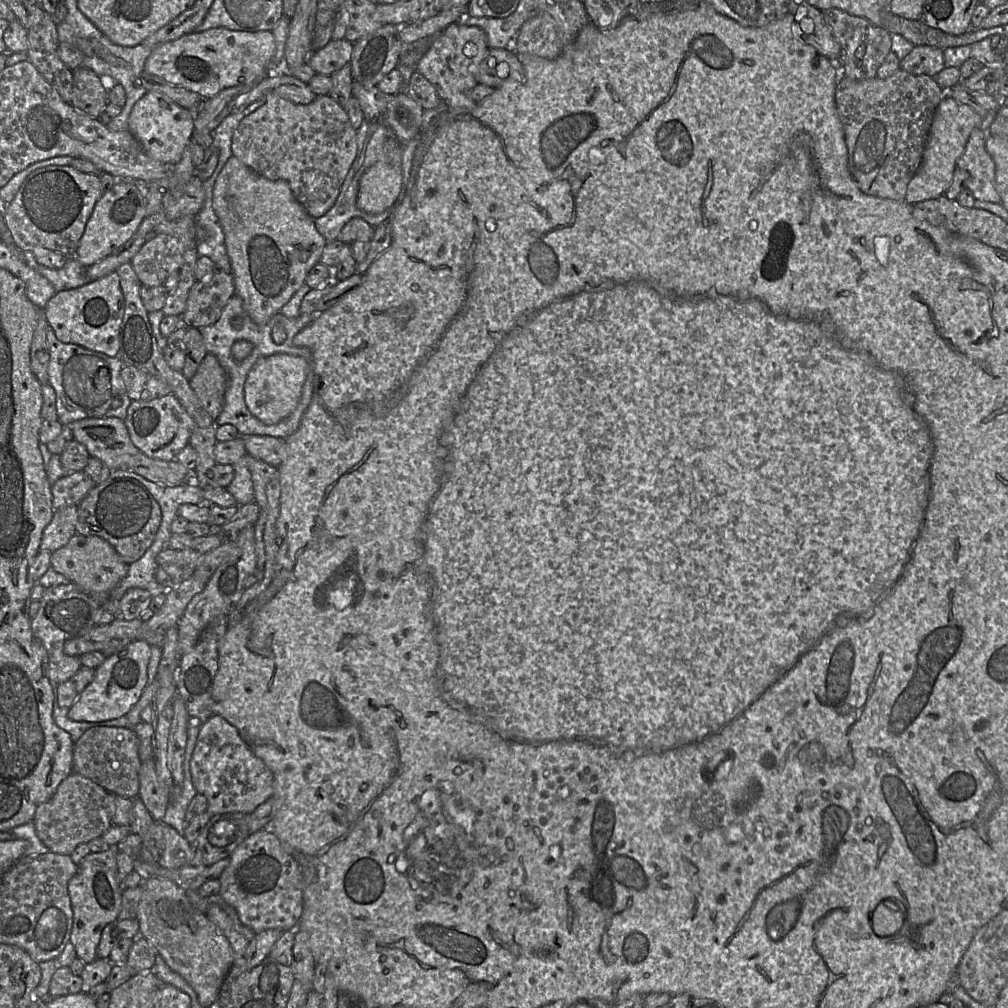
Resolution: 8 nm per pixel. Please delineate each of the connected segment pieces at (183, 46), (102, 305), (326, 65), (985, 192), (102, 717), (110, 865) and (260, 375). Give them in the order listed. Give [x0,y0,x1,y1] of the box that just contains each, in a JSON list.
[[145,27,275,100],[41,272,124,357],[308,40,353,76],[956,128,1001,203],[68,640,151,722],[68,846,122,964],[244,354,307,425]]

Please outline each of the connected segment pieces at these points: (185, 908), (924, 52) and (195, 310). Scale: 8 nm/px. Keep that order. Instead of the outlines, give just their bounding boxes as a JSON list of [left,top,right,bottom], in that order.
[[137,877,233,1007],[899,46,946,77],[181,269,235,328]]

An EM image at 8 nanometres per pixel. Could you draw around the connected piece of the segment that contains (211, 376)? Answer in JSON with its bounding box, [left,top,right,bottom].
[189,352,227,420]

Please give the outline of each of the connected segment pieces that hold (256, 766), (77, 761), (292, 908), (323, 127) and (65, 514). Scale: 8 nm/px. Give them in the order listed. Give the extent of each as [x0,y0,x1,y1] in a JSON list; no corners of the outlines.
[[190,715,273,816],[73,726,139,799],[218,829,303,934],[232,92,357,219],[40,505,77,552]]

